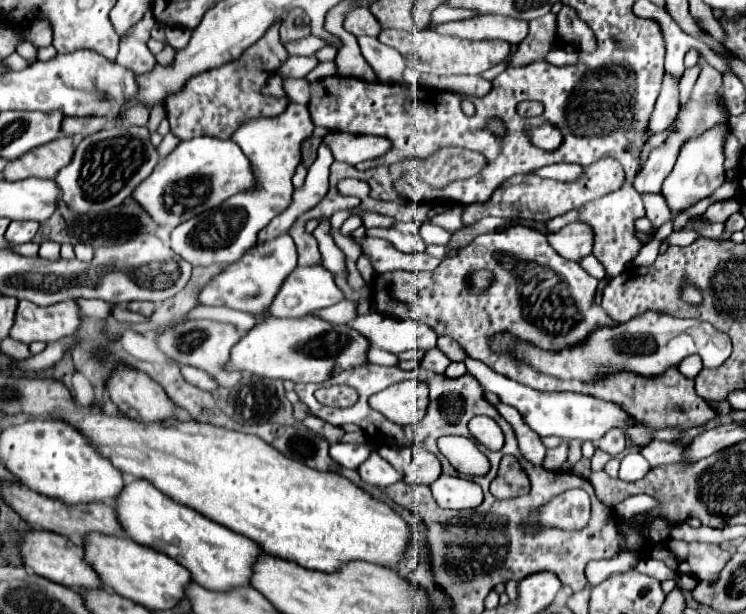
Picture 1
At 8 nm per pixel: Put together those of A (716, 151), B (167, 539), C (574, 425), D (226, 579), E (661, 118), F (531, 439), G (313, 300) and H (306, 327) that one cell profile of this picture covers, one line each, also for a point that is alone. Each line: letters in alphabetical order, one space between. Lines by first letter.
A
B D
C
E
F
G
H

